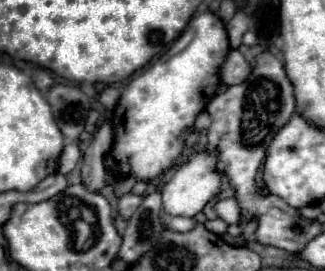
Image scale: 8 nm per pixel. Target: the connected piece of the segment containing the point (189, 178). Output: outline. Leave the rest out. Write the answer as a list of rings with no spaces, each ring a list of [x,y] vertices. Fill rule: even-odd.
[[[202,149],[194,153],[184,165],[180,165],[172,175],[172,179],[168,181],[168,185],[164,185],[162,189],[164,211],[168,215],[178,215],[178,217],[196,217],[198,213],[202,213],[206,203],[218,197],[222,191],[222,171],[218,169],[216,163],[218,163],[218,151]]]

